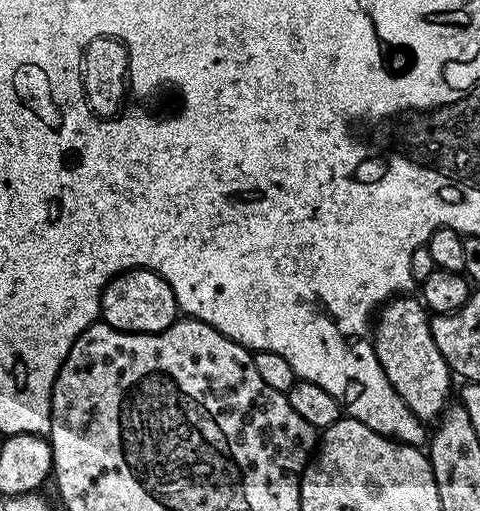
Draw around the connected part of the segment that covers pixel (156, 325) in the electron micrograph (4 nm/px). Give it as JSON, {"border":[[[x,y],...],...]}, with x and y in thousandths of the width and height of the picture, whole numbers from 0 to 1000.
{"border":[[[273,524],[235,542],[210,577],[208,624],[250,650],[338,650],[371,624],[369,585],[352,554],[304,524]]]}

